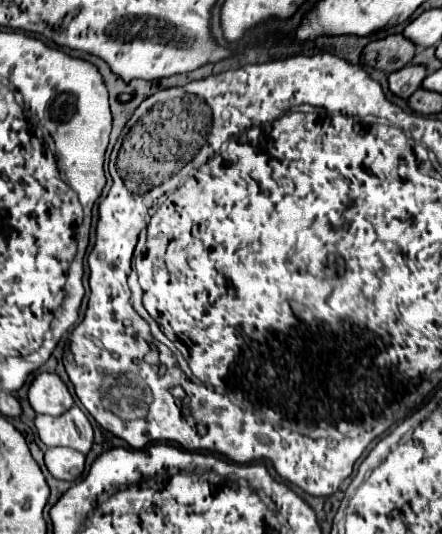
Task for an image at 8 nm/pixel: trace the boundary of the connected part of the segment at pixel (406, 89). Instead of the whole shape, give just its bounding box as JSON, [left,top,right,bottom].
[388,65,426,99]

